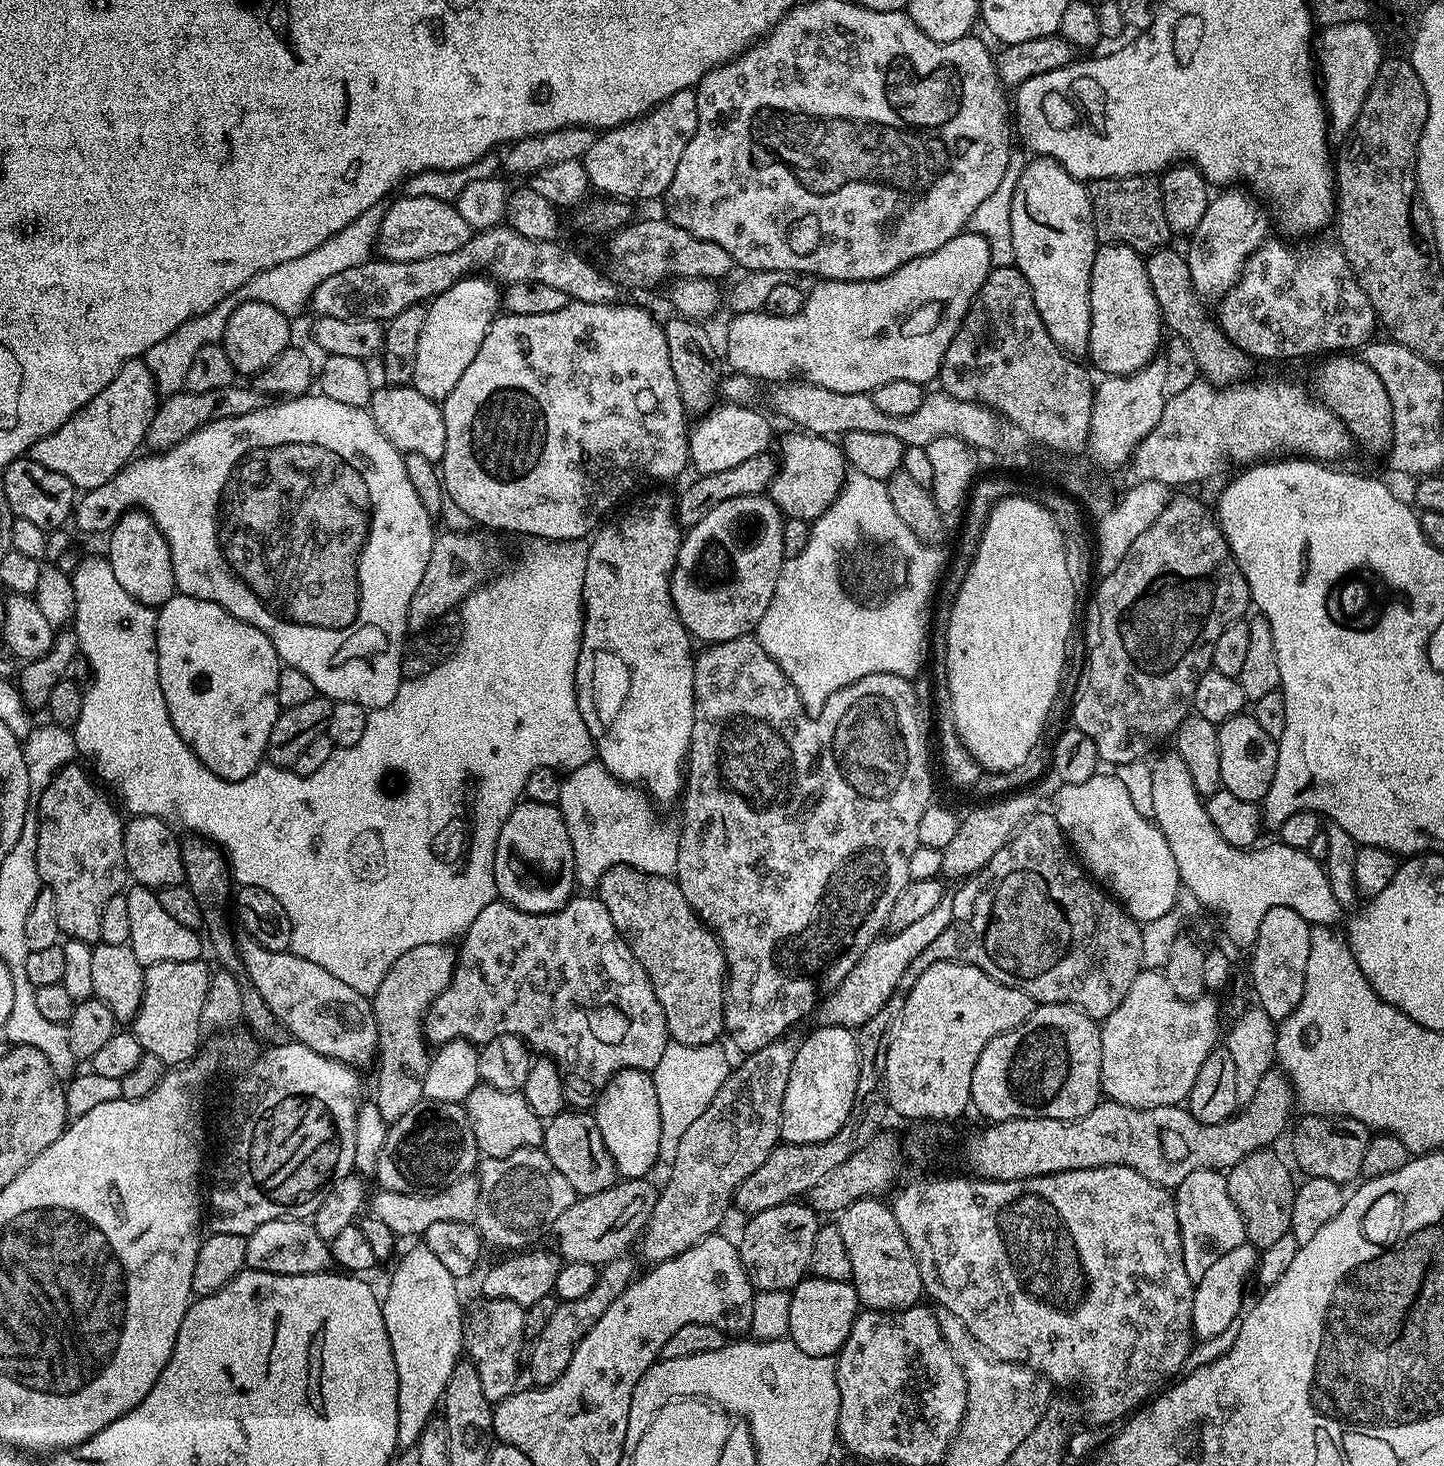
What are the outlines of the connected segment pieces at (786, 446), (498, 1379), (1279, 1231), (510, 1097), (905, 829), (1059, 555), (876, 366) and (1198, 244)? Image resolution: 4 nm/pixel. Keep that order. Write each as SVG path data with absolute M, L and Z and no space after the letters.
M803 430L792 433L780 444L780 467L772 477L770 499L789 520L813 521L840 495L846 475L844 449L835 439L814 436Z
M484 1298L481 1301L481 1304L472 1313L470 1311L467 1313L464 1322L463 1351L466 1353L467 1359L471 1360L478 1370L478 1378L482 1378L482 1391L486 1394L486 1398L495 1406L507 1396L511 1396L518 1388L516 1375L522 1372L520 1347L524 1344L524 1312L526 1312L526 1308L523 1304L509 1300Z
M1260 1148L1256 1152L1246 1154L1242 1162L1238 1162L1226 1172L1230 1198L1244 1223L1247 1243L1257 1250L1274 1246L1278 1238L1289 1235L1294 1210L1294 1194L1298 1187L1297 1181L1292 1181L1293 1169L1291 1167L1288 1169L1284 1165L1283 1158L1272 1151L1276 1150Z
M481 1082L477 1084L474 1090L470 1090L467 1100L463 1101L463 1106L468 1111L477 1149L484 1156L509 1156L514 1154L514 1150L538 1148L544 1143L545 1121L541 1120L538 1114L534 1114L534 1110L530 1110L523 1091L507 1092L506 1090L494 1090L494 1086Z
M749 634L730 638L730 642L710 644L703 650L705 652L701 656L699 653L695 657L694 730L690 734L690 746L688 747L688 759L686 761L686 787L682 792L684 821L681 822L680 828L678 827L678 866L674 879L677 886L682 890L686 902L690 902L690 906L695 910L697 916L715 932L720 940L728 967L724 986L724 1032L726 1036L732 1039L733 1046L740 1051L740 1054L747 1054L762 1050L768 1044L773 1044L775 1040L781 1039L787 1033L784 1031L791 1024L798 1023L803 1016L808 1016L811 1012L813 1015L817 1005L844 981L846 974L850 974L850 970L854 970L858 958L862 958L864 951L874 943L885 929L890 914L890 906L894 906L898 894L902 894L902 890L908 885L910 854L914 854L914 850L918 846L918 822L921 820L922 814L926 814L929 804L933 803L934 800L934 796L932 796L932 768L928 765L928 736L924 733L924 720L920 717L920 700L916 697L916 688L912 685L913 681L909 677L898 674L866 674L866 678L858 678L858 682L830 694L826 706L822 706L820 712L812 715L804 709L804 703L801 702L798 690L790 682L790 678L786 678L786 674L778 666L778 662L774 662L774 658L770 658L770 654L766 654L766 650L762 650L762 646L756 640L755 635Z
M1013 494L999 500L990 510L988 521L978 542L978 550L972 558L972 565L962 582L956 595L956 601L950 614L948 623L948 637L946 638L946 674L948 675L948 689L950 690L950 706L954 714L954 726L958 730L958 738L964 743L964 748L980 763L981 769L989 773L1008 773L1015 767L1022 765L1024 759L1029 757L1030 750L1041 743L1040 735L1044 732L1044 723L1048 720L1048 711L1060 696L1061 681L1065 673L1065 656L1068 653L1068 635L1074 627L1072 619L1076 616L1076 601L1078 595L1074 583L1070 580L1069 569L1066 567L1066 550L1063 536L1059 532L1058 524L1051 516L1050 510L1043 506L1039 499L1028 494Z
M965 230L959 232L954 238L950 238L950 242L946 242L946 246L938 246L938 250L914 258L903 264L898 270L894 270L877 280L820 280L817 283L817 288L805 295L802 310L798 310L798 314L793 316L772 316L763 310L735 313L731 317L733 320L728 324L728 333L724 336L724 344L722 340L722 356L723 359L724 356L728 359L729 369L732 372L740 372L757 382L763 382L763 380L803 382L826 390L838 390L842 394L858 394L859 392L871 394L878 386L886 386L886 382L914 382L928 386L931 385L931 380L933 383L939 377L942 358L946 354L954 334L960 329L961 319L970 310L972 300L992 270L990 242L986 242L986 238L982 238L977 232Z
M1224 190L1221 196L1213 195L1209 199L1202 222L1198 222L1187 241L1186 259L1192 286L1204 298L1223 296L1235 284L1248 256L1257 252L1270 236L1268 216L1259 204L1261 201L1247 191L1236 191L1244 190Z

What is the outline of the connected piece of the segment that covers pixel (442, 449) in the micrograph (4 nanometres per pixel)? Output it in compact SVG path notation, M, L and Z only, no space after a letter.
M407 384L377 387L368 404L374 422L382 434L402 454L422 454L434 462L443 461L446 454L446 422L443 407L437 401L418 394L418 390Z

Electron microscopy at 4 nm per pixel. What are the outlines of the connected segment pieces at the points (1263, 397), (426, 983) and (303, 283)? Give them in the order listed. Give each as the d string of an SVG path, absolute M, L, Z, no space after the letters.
M1268 376L1265 380L1256 380L1253 384L1249 382L1237 382L1227 386L1217 386L1208 383L1203 378L1198 378L1190 386L1186 386L1186 390L1182 390L1182 394L1174 394L1168 396L1164 402L1164 409L1162 410L1162 418L1158 418L1158 422L1154 426L1154 430L1150 430L1150 434L1146 434L1146 438L1142 438L1142 442L1137 446L1136 451L1132 453L1130 467L1132 472L1136 475L1137 481L1153 480L1154 482L1162 482L1169 486L1177 486L1176 484L1196 484L1199 480L1204 480L1207 476L1212 476L1224 464L1224 459L1233 452L1234 455L1240 456L1243 452L1252 452L1255 448L1261 448L1262 451L1268 452L1271 448L1276 448L1281 444L1285 448L1285 453L1299 454L1304 458L1311 458L1317 462L1336 462L1332 460L1340 460L1343 456L1348 456L1354 449L1354 441L1350 430L1346 430L1346 426L1336 415L1330 411L1326 405L1320 403L1315 395L1307 387L1304 388L1296 380L1287 380L1284 376Z
M427 944L406 950L382 978L382 986L372 995L372 1013L378 1026L378 1064L374 1103L385 1123L393 1124L410 1106L424 1099L424 1083L430 1048L424 1039L424 1015L446 990L456 969L457 949L448 944Z
M379 207L366 210L366 214L362 214L354 222L350 222L350 226L322 242L322 246L310 250L310 254L302 254L302 258L282 262L277 268L258 273L238 290L234 290L234 294L218 302L218 306L206 310L206 314L191 316L185 324L178 326L178 330L174 330L174 334L166 334L162 342L154 342L154 346L150 346L150 350L144 353L142 359L154 378L157 393L165 397L185 391L186 376L190 374L194 358L198 358L198 350L223 341L224 331L230 322L230 314L234 314L234 310L240 304L251 300L266 302L282 310L282 314L289 318L295 318L303 308L307 309L312 295L318 290L318 286L322 286L322 282L326 282L326 278L334 278L334 274L342 274L342 270L350 270L350 266L363 264L373 255L380 238L381 217Z

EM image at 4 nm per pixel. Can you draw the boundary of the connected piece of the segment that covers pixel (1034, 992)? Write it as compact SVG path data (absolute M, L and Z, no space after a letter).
M1037 811L1035 816L1024 821L1008 839L1006 846L1002 846L1002 850L998 850L998 854L990 858L990 862L984 867L982 879L984 881L981 882L972 905L961 916L959 913L950 922L950 926L946 926L946 930L942 930L942 934L938 934L938 938L934 938L934 942L930 942L930 946L926 946L926 950L922 950L922 954L918 954L918 958L914 958L914 962L906 966L902 982L898 982L886 1006L882 1006L882 1010L878 1010L878 1014L874 1014L874 1018L870 1018L870 1022L863 1024L856 1032L860 1067L858 1090L852 1113L842 1130L838 1130L834 1138L826 1138L826 1142L781 1143L772 1151L770 1158L766 1158L766 1162L762 1162L762 1166L758 1166L754 1174L750 1174L750 1178L740 1183L734 1197L735 1207L740 1207L747 1214L755 1214L770 1210L770 1206L795 1201L811 1192L831 1172L838 1170L838 1166L842 1166L842 1162L846 1162L846 1158L853 1156L859 1148L866 1146L875 1136L881 1135L883 1128L880 1127L883 1126L884 1119L890 1116L888 1095L884 1093L884 1067L892 1027L896 1024L896 1017L900 1015L910 990L914 990L914 982L918 982L918 978L922 978L922 974L926 974L930 966L947 960L978 966L978 970L990 974L990 978L1022 990L1037 1005L1072 1004L1097 1022L1103 1021L1118 1006L1118 1002L1126 998L1130 982L1134 982L1134 978L1142 970L1141 925L1107 891L1101 890L1089 879L1077 857L1070 851L1064 832L1051 811Z

